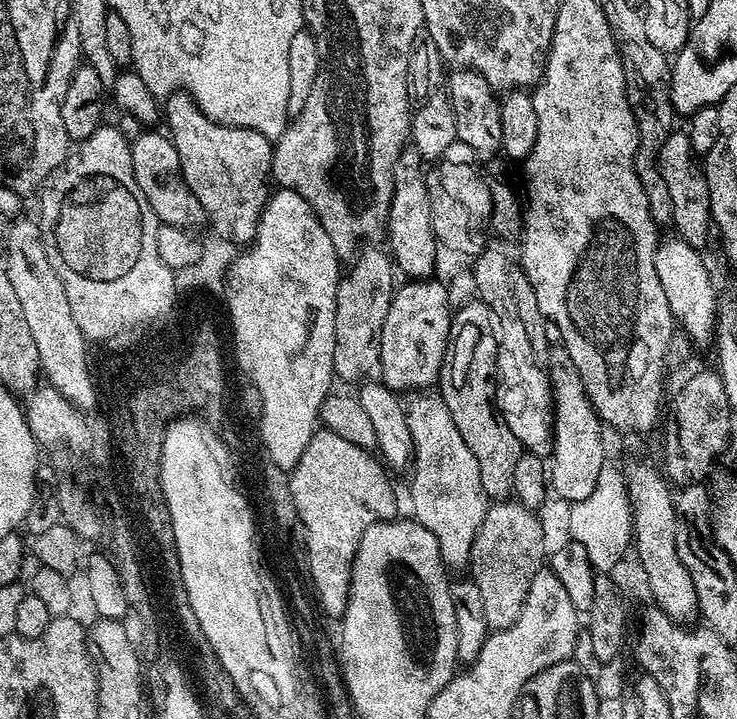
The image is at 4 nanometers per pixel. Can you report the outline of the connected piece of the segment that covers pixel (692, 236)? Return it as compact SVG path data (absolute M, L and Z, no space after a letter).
M674 130L670 138L666 138L660 151L660 169L662 178L666 178L666 186L670 190L670 194L666 197L666 204L672 207L672 224L676 227L675 235L694 248L707 249L708 239L714 236L712 211L710 210L710 186L706 186L704 169L696 153L692 151L692 139L688 137L687 131Z

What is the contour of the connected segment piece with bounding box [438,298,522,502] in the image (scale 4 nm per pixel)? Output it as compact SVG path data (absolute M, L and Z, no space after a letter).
M473 298L469 304L457 307L454 312L454 331L450 341L448 355L443 373L438 381L438 392L446 402L446 410L450 410L450 418L454 418L454 426L458 426L458 434L462 434L462 442L470 446L470 454L478 462L478 478L482 478L482 490L489 501L504 502L513 495L514 470L522 453L518 439L503 420L496 406L497 384L497 329L494 327L492 312L479 298Z

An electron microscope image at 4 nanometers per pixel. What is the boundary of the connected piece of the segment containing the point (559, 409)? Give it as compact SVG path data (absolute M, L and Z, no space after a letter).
M556 346L548 353L546 371L552 383L552 395L555 398L555 437L550 455L550 488L557 492L567 503L579 506L591 501L597 495L596 483L606 461L604 455L605 425L594 410L590 398L586 394L586 386L582 382L582 374L578 374L578 366L574 366L574 358L563 346Z

